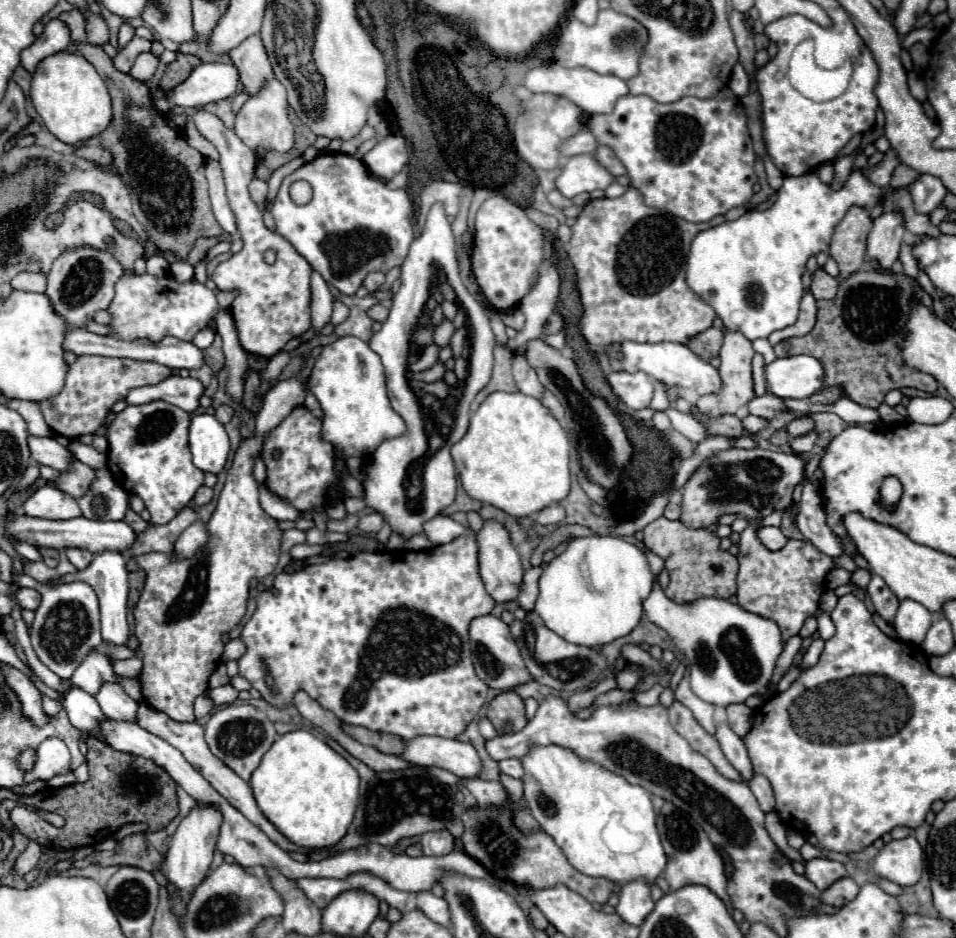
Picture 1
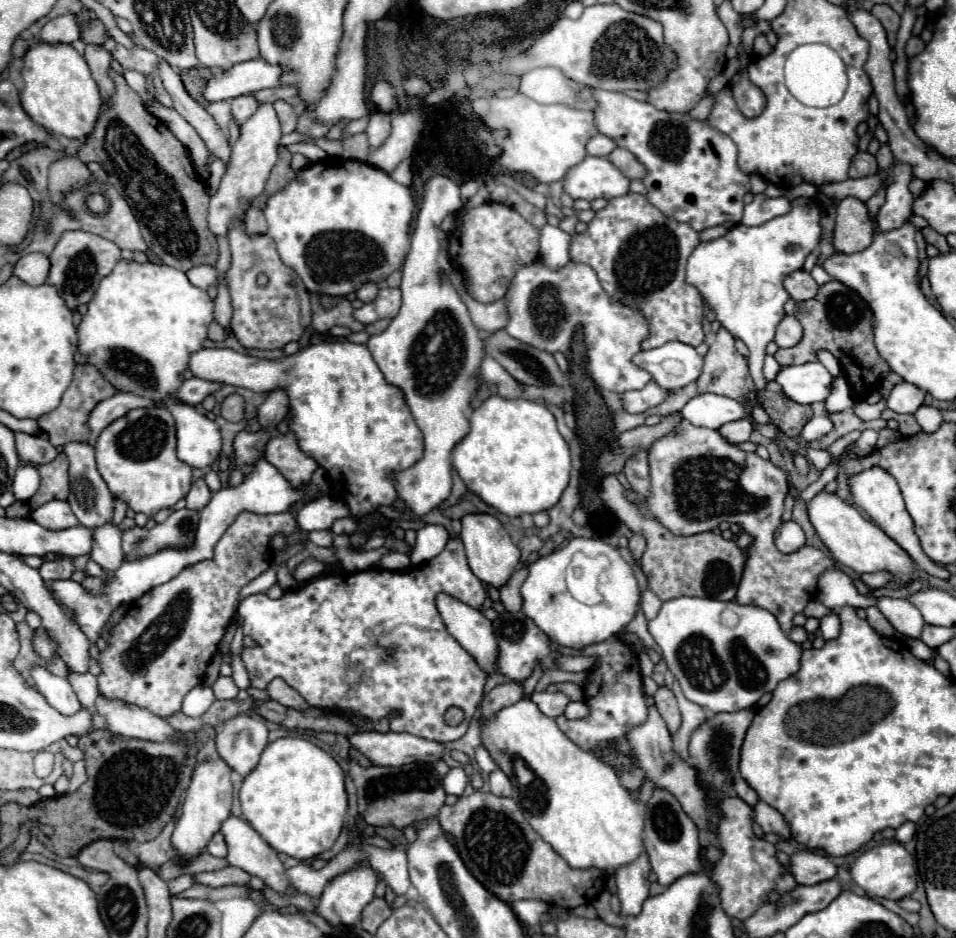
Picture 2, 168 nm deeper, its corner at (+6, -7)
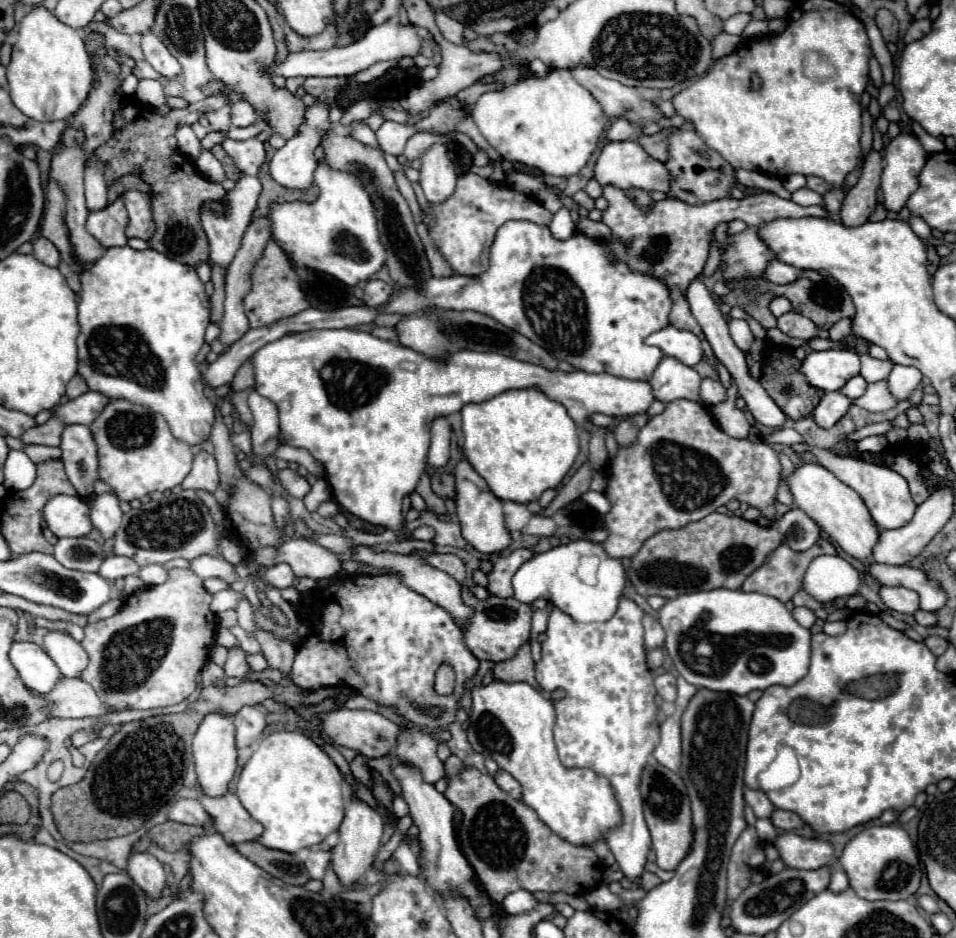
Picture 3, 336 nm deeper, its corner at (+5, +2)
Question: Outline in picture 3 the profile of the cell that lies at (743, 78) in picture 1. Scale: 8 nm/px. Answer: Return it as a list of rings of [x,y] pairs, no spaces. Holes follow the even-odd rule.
[[[735,14],[735,16],[731,16],[731,18],[727,18],[727,20],[723,22],[723,30],[725,30],[727,34],[741,36],[741,32],[743,32],[745,26],[749,24],[749,20],[751,20],[749,14]]]

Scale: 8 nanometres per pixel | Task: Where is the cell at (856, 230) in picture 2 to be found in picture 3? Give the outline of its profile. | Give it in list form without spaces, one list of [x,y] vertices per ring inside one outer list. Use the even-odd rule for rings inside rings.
[[[871,150],[863,162],[863,174],[859,182],[847,192],[841,206],[841,224],[847,228],[861,226],[869,220],[871,212],[877,206],[877,188],[883,170],[883,156]]]

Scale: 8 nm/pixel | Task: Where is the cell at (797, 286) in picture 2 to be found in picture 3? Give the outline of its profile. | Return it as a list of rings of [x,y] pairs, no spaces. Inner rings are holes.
[[[773,260],[773,262],[769,262],[765,276],[773,284],[791,284],[793,280],[797,280],[801,276],[801,270],[795,268],[795,266],[791,266],[791,264]]]

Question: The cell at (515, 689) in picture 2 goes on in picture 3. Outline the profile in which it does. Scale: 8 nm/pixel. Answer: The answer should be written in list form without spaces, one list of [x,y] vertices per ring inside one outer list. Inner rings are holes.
[[[529,644],[521,646],[519,652],[511,660],[503,660],[503,662],[495,664],[493,678],[501,680],[501,682],[527,682],[527,684],[537,688],[535,662],[531,658]]]

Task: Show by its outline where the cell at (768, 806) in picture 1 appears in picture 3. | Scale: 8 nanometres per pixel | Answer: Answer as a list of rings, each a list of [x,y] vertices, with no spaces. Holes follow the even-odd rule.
[[[773,810],[773,814],[771,814],[771,818],[769,818],[771,822],[773,822],[773,826],[775,828],[779,828],[779,830],[785,830],[785,832],[789,832],[789,830],[795,830],[795,828],[801,828],[803,826],[803,820],[795,814],[795,812],[787,812],[787,810]]]

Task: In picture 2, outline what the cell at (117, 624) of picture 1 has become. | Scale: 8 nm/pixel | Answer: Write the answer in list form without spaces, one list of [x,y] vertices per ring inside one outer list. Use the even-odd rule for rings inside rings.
[[[112,521],[92,529],[92,555],[94,561],[108,571],[108,579],[124,561],[124,553],[120,549],[120,535],[122,531]]]

